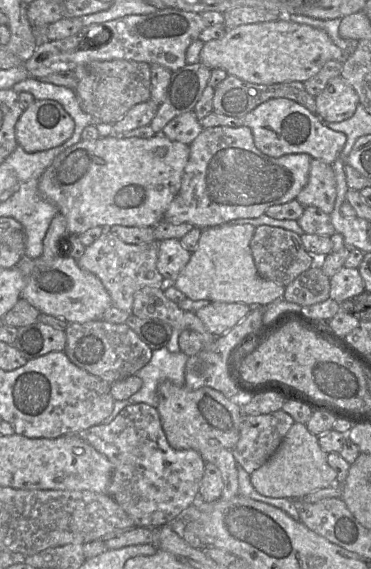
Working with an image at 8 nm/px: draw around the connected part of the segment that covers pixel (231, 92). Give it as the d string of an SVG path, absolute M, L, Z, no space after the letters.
M229 74L214 88L213 111L229 117L243 118L258 105L275 98L291 99L306 107L310 112L316 114L315 97L306 91L303 82L290 81L271 85L262 85L246 82Z

